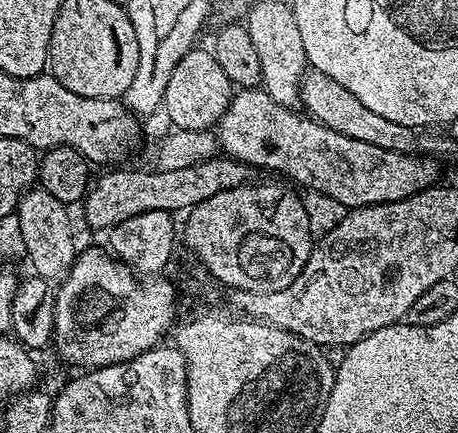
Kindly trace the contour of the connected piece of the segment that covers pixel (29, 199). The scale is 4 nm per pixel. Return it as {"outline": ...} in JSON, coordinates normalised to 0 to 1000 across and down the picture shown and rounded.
{"outline":[[[74,430],[37,469],[35,497],[50,540],[52,589],[63,596],[70,626],[92,647],[131,651],[168,600],[172,566],[159,557],[159,517],[151,510],[153,483],[120,448]]]}

